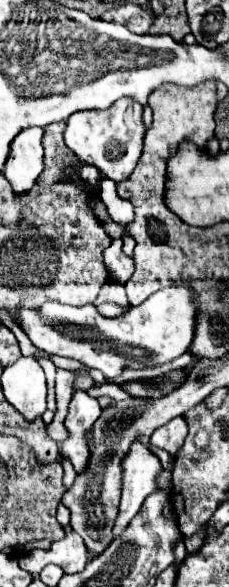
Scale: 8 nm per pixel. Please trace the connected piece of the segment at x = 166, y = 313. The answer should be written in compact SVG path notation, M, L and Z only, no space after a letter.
M189 283L165 287L139 307L131 307L121 317L103 317L95 305L71 307L61 303L45 303L41 309L17 307L17 325L27 333L33 347L67 359L77 359L91 369L99 369L107 379L123 373L125 367L145 369L155 363L167 363L185 353L191 345L195 311L195 291Z

